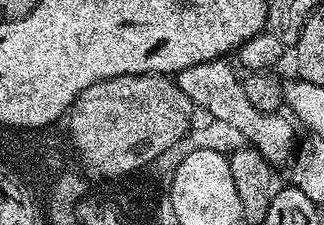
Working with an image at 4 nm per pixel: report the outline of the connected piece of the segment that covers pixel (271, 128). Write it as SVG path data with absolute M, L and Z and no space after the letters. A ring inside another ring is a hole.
M218 58L205 61L202 64L194 64L190 68L176 75L178 86L197 108L206 109L208 115L218 121L227 122L233 128L237 128L240 134L253 148L259 149L266 160L277 163L282 159L289 160L296 147L295 124L282 113L266 113L256 109L249 102L247 92L244 91L241 76L237 76L235 66L227 60Z

